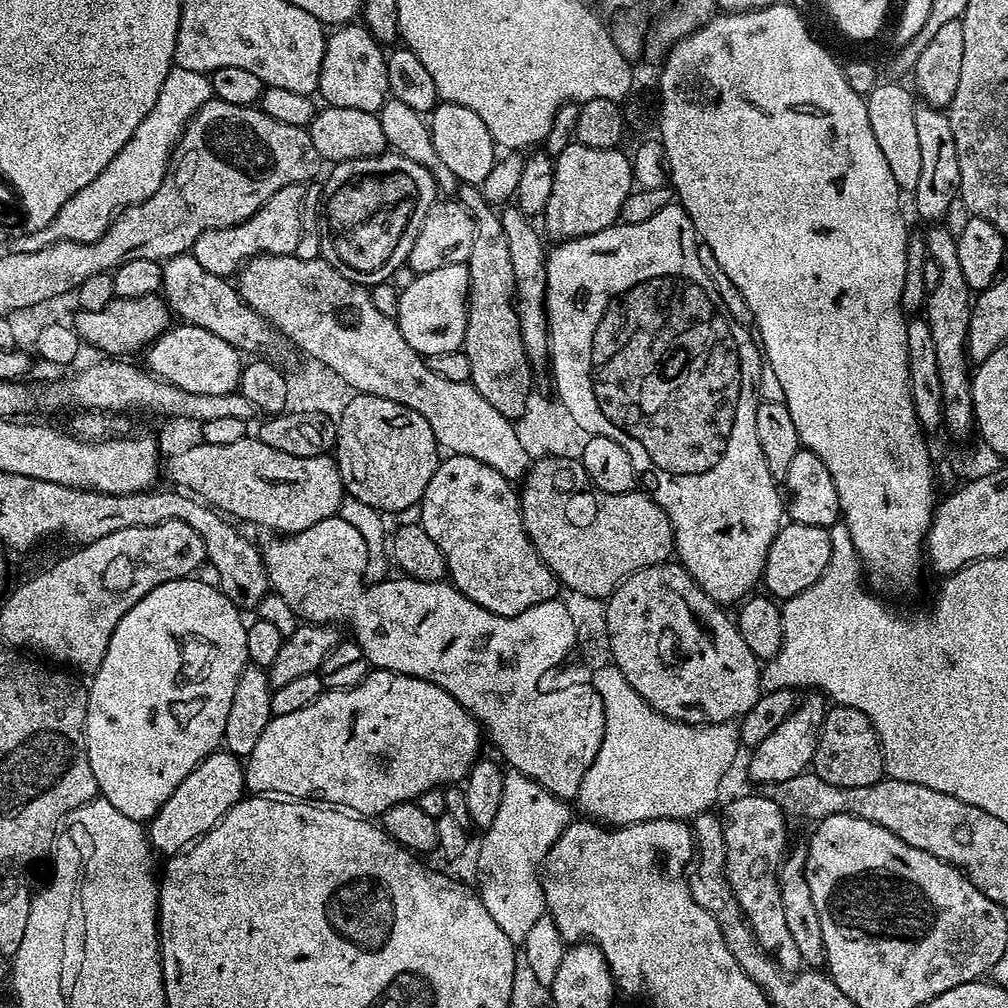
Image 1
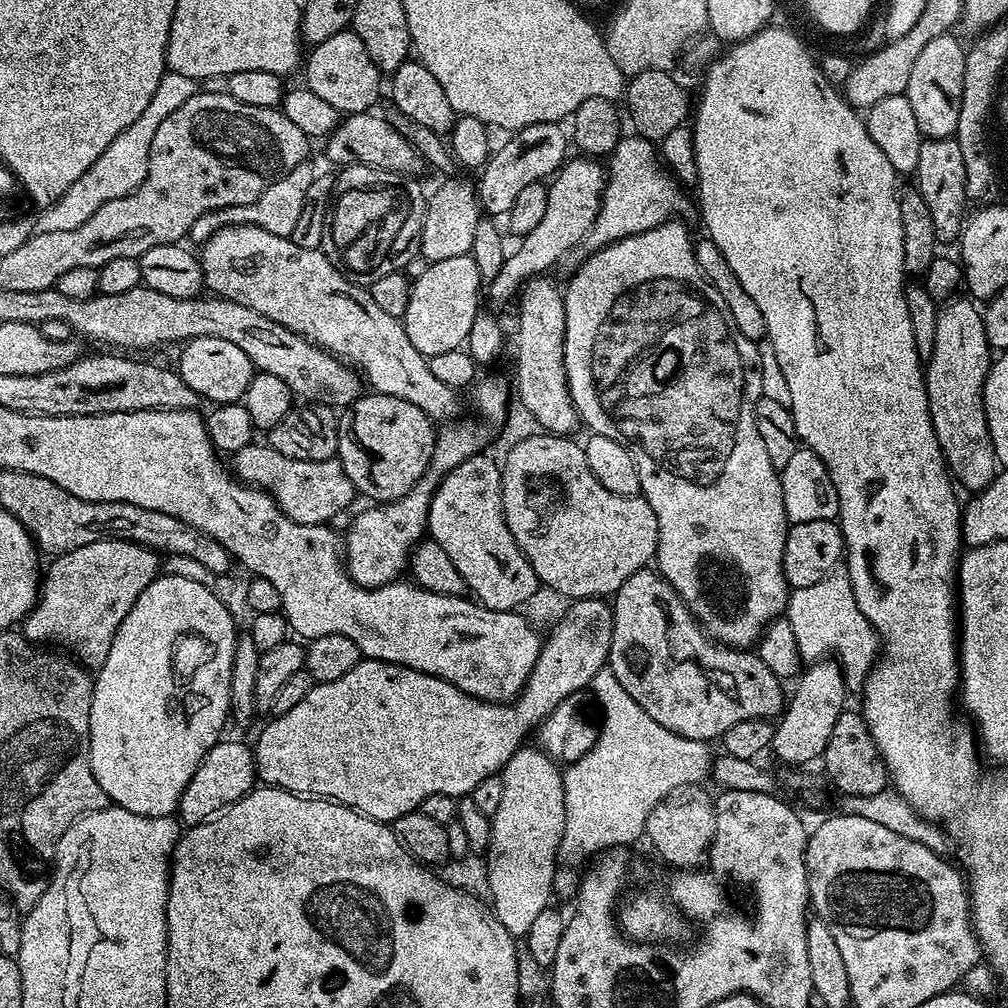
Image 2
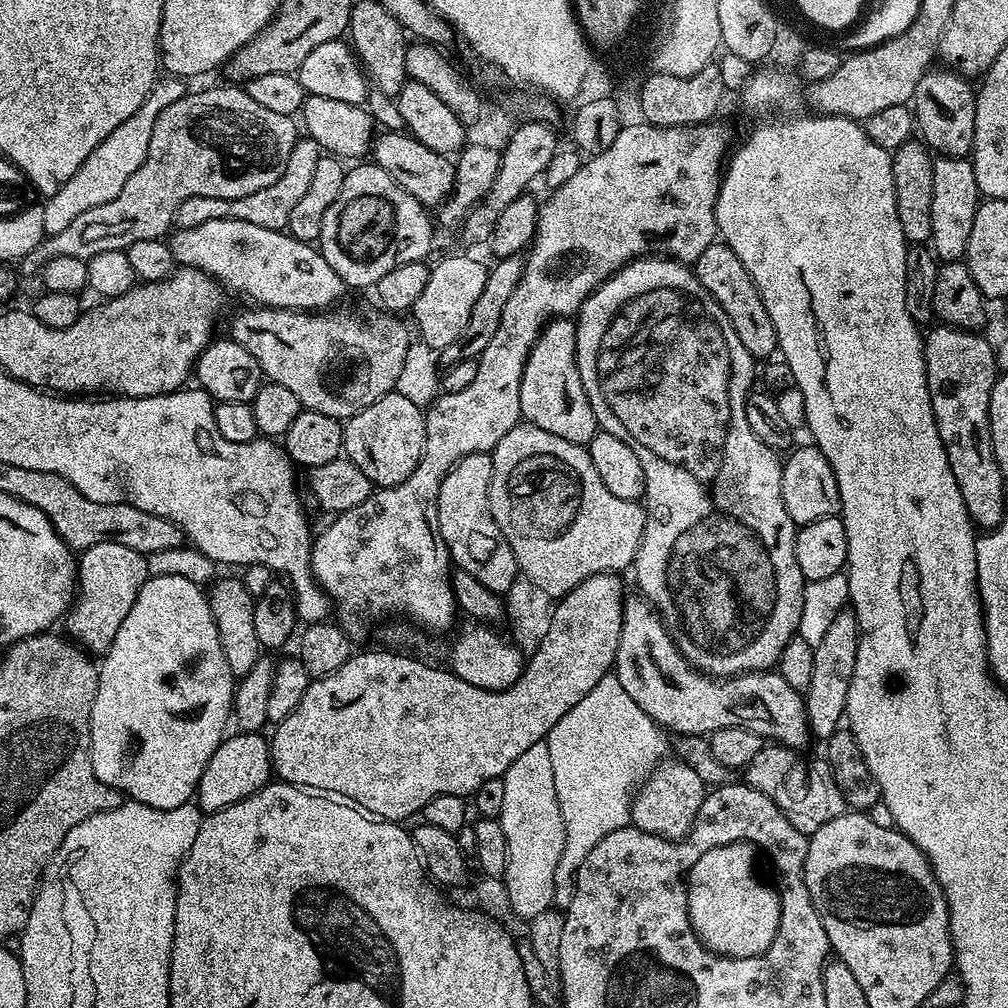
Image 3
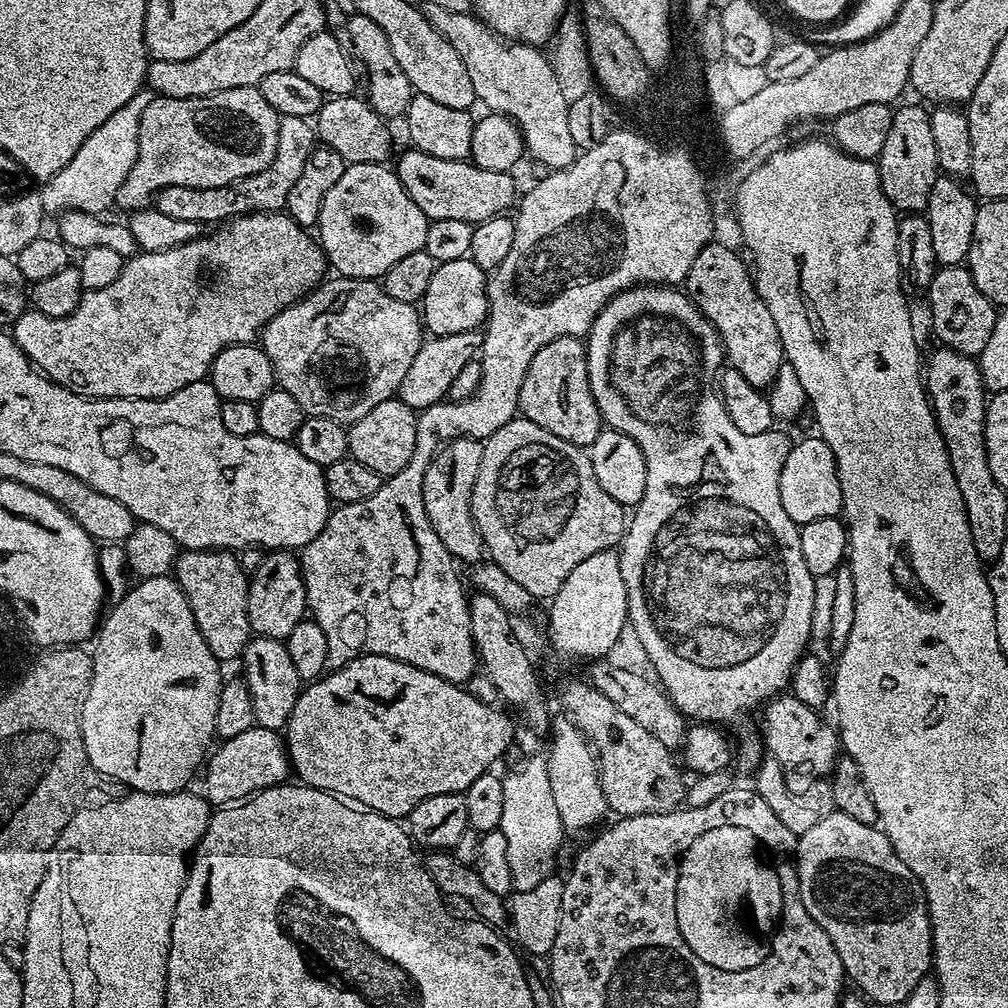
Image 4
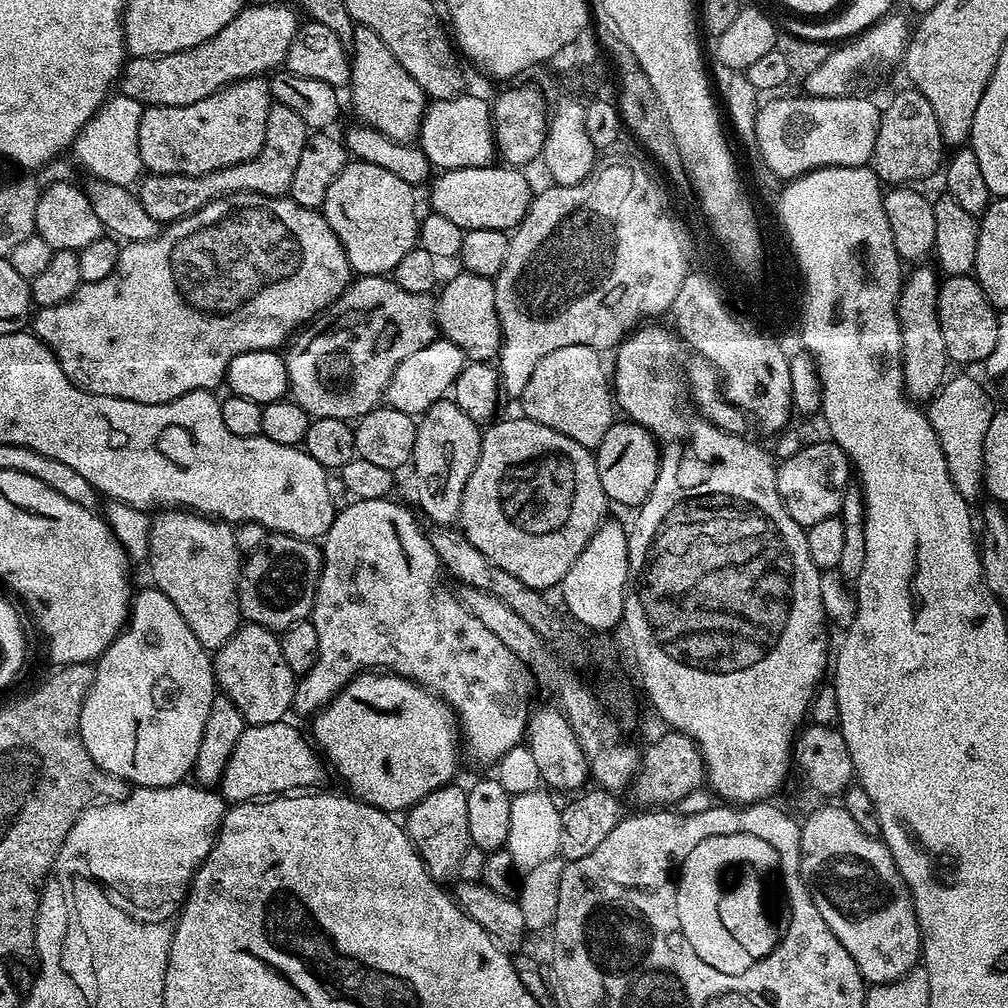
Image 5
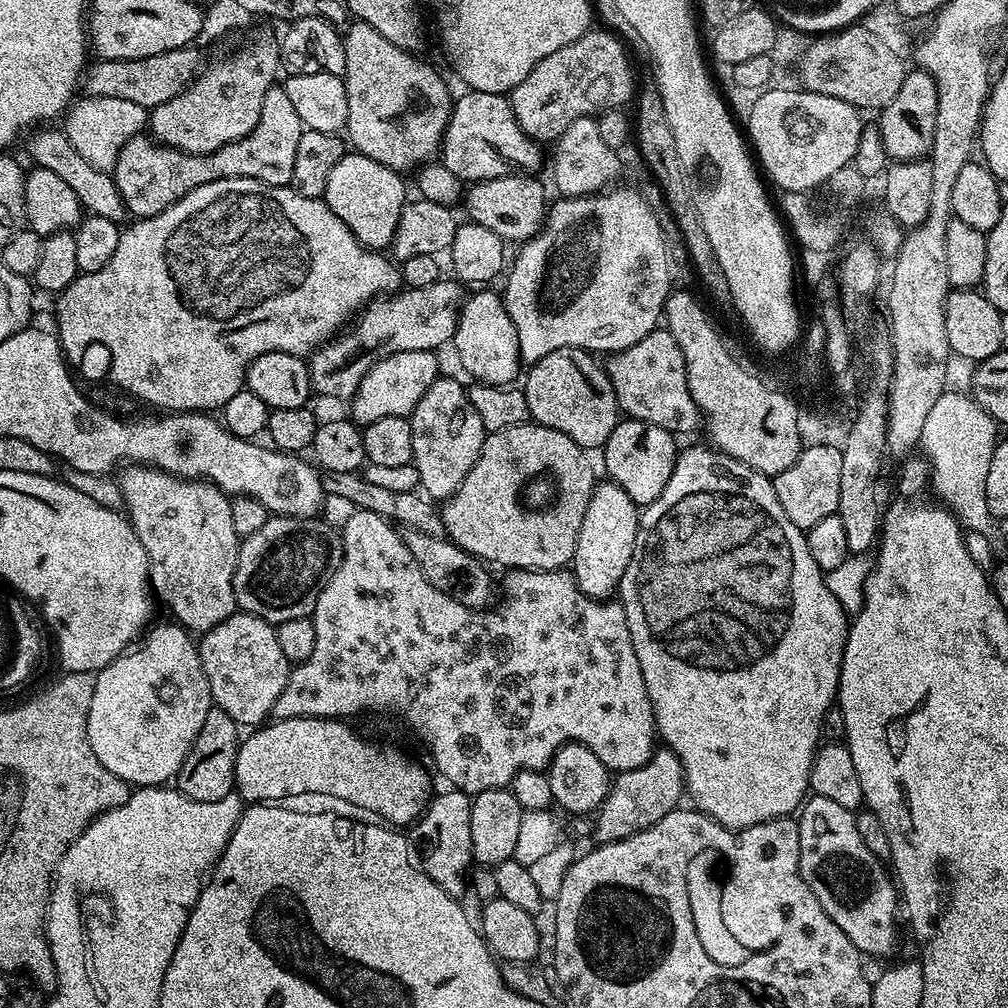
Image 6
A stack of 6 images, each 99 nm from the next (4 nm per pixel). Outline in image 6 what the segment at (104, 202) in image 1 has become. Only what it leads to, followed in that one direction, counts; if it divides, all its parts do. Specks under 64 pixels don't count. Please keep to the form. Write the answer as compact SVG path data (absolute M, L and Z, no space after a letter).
M84 96L69 107L62 120L62 130L70 138L74 150L78 150L78 154L82 154L90 166L111 170L118 162L122 146L126 146L130 138L141 135L149 120L149 109L134 102L126 102L122 98Z

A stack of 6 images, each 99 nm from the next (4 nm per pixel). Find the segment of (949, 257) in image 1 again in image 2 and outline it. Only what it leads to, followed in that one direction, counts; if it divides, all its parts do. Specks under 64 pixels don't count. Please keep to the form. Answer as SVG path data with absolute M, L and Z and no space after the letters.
M949 298L937 307L934 350L926 358L924 385L934 434L948 471L961 489L969 488L969 493L975 494L990 486L998 471L984 409L984 383L992 367L994 352L988 346L981 309L976 309L971 299L960 299Z

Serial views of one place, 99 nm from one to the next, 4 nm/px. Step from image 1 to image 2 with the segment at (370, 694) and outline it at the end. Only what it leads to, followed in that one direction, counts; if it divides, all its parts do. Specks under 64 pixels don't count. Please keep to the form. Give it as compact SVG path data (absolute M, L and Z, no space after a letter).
M607 599L573 600L569 609L557 620L560 621L553 626L552 633L546 636L546 639L541 643L538 662L534 662L534 670L530 670L528 681L524 683L520 695L511 702L492 704L488 700L479 700L462 690L458 690L458 686L454 686L437 676L431 676L418 670L410 670L401 664L391 664L385 660L369 660L367 658L361 658L354 666L354 670L342 674L342 678L334 678L334 682L313 683L310 694L306 694L306 698L302 698L302 702L298 702L298 706L273 715L271 717L273 720L261 730L260 737L257 738L256 744L254 743L257 777L265 785L273 788L284 788L289 794L299 794L305 798L323 798L328 802L343 804L346 808L353 808L355 812L361 812L362 815L368 816L372 820L380 820L387 825L402 818L402 814L417 811L420 804L426 802L426 798L430 798L430 794L450 794L457 798L471 794L474 786L478 786L478 782L482 782L482 778L490 778L503 770L506 762L510 762L512 755L527 741L524 739L531 732L533 735L543 724L544 719L563 700L573 699L577 694L580 694L576 692L582 691L583 688L585 691L591 685L594 674L598 674L598 670L602 670L608 663L608 651L612 641L612 609Z

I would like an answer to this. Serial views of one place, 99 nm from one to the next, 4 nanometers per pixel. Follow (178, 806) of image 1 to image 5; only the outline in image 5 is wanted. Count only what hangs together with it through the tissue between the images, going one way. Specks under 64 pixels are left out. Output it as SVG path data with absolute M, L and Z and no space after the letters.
M289 722L279 724L253 724L245 727L238 738L238 746L234 746L234 754L230 754L230 762L226 762L226 770L222 774L218 791L229 805L246 804L261 798L271 798L281 794L292 794L297 790L312 790L324 780L325 761L314 747L311 739L304 736Z

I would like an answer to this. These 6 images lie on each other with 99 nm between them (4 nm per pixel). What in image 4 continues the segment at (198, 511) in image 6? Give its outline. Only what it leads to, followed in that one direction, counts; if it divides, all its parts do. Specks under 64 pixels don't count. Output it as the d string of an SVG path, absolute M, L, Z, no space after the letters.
M228 550L181 551L176 558L174 579L190 602L190 610L198 622L198 630L202 630L202 638L206 638L206 646L210 646L210 654L214 654L216 659L221 662L239 661L243 657L244 647L254 636L248 617L248 582L250 577L242 570L239 555Z

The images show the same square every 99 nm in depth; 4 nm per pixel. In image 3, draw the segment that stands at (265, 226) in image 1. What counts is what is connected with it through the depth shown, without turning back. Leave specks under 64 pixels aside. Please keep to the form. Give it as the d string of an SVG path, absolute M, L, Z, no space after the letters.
M307 138L297 139L294 150L290 150L290 159L286 161L286 170L282 170L282 178L262 190L254 190L254 194L246 194L246 198L186 198L182 206L178 206L174 221L176 228L202 226L202 222L210 222L214 218L234 218L242 222L254 222L254 226L266 226L270 230L284 230L288 227L290 213L294 206L310 187L314 169L318 167L318 158L322 150L318 142Z

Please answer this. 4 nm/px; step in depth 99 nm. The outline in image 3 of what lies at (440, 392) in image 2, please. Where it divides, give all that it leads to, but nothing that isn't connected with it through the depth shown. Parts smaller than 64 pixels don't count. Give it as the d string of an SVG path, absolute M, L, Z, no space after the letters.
M214 218L202 226L176 228L166 243L177 265L197 268L213 276L229 293L241 292L266 308L292 308L295 312L331 309L346 293L346 285L319 247L296 240L284 230L270 230L234 218Z

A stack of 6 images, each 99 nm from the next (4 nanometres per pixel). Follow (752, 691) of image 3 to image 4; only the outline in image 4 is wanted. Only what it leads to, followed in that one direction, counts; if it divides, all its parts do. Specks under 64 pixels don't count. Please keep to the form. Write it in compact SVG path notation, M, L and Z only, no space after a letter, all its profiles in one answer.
M781 694L767 701L763 705L763 712L762 743L772 758L788 768L807 770L813 776L827 777L831 773L842 755L840 733L820 717L821 713L817 709L806 706L794 695Z

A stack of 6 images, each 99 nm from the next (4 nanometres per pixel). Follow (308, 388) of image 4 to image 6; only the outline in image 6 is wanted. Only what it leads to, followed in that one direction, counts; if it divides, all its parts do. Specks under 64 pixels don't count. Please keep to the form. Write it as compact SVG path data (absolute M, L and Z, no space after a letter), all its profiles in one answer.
M441 278L434 286L404 288L376 297L360 309L347 331L311 353L307 365L313 393L317 397L333 396L336 400L351 401L362 378L379 357L406 350L440 350L452 339L465 299L465 285L455 278Z

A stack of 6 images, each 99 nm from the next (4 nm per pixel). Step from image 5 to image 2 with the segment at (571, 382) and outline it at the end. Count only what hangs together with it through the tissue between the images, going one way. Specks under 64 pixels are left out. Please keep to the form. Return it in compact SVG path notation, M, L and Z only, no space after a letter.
M539 274L537 276L531 276L524 282L524 287L520 289L518 293L518 301L520 300L520 309L516 312L516 384L514 380L514 392L520 395L520 404L541 424L543 431L548 434L572 434L575 430L576 424L581 423L581 418L576 412L574 402L570 398L570 386L568 385L568 379L566 378L566 362L564 361L564 339L566 338L566 314L564 313L564 298L561 289L556 289L556 284L551 280L551 275Z

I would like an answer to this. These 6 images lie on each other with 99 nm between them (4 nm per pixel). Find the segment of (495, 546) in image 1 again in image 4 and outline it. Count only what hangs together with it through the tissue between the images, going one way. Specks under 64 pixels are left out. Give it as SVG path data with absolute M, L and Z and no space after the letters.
M461 438L447 441L430 462L424 475L422 498L430 526L434 526L434 534L442 538L442 546L446 546L450 555L460 562L479 561L486 552L484 540L472 517L472 491L478 478L478 466L482 466L483 449L483 443L479 440Z

